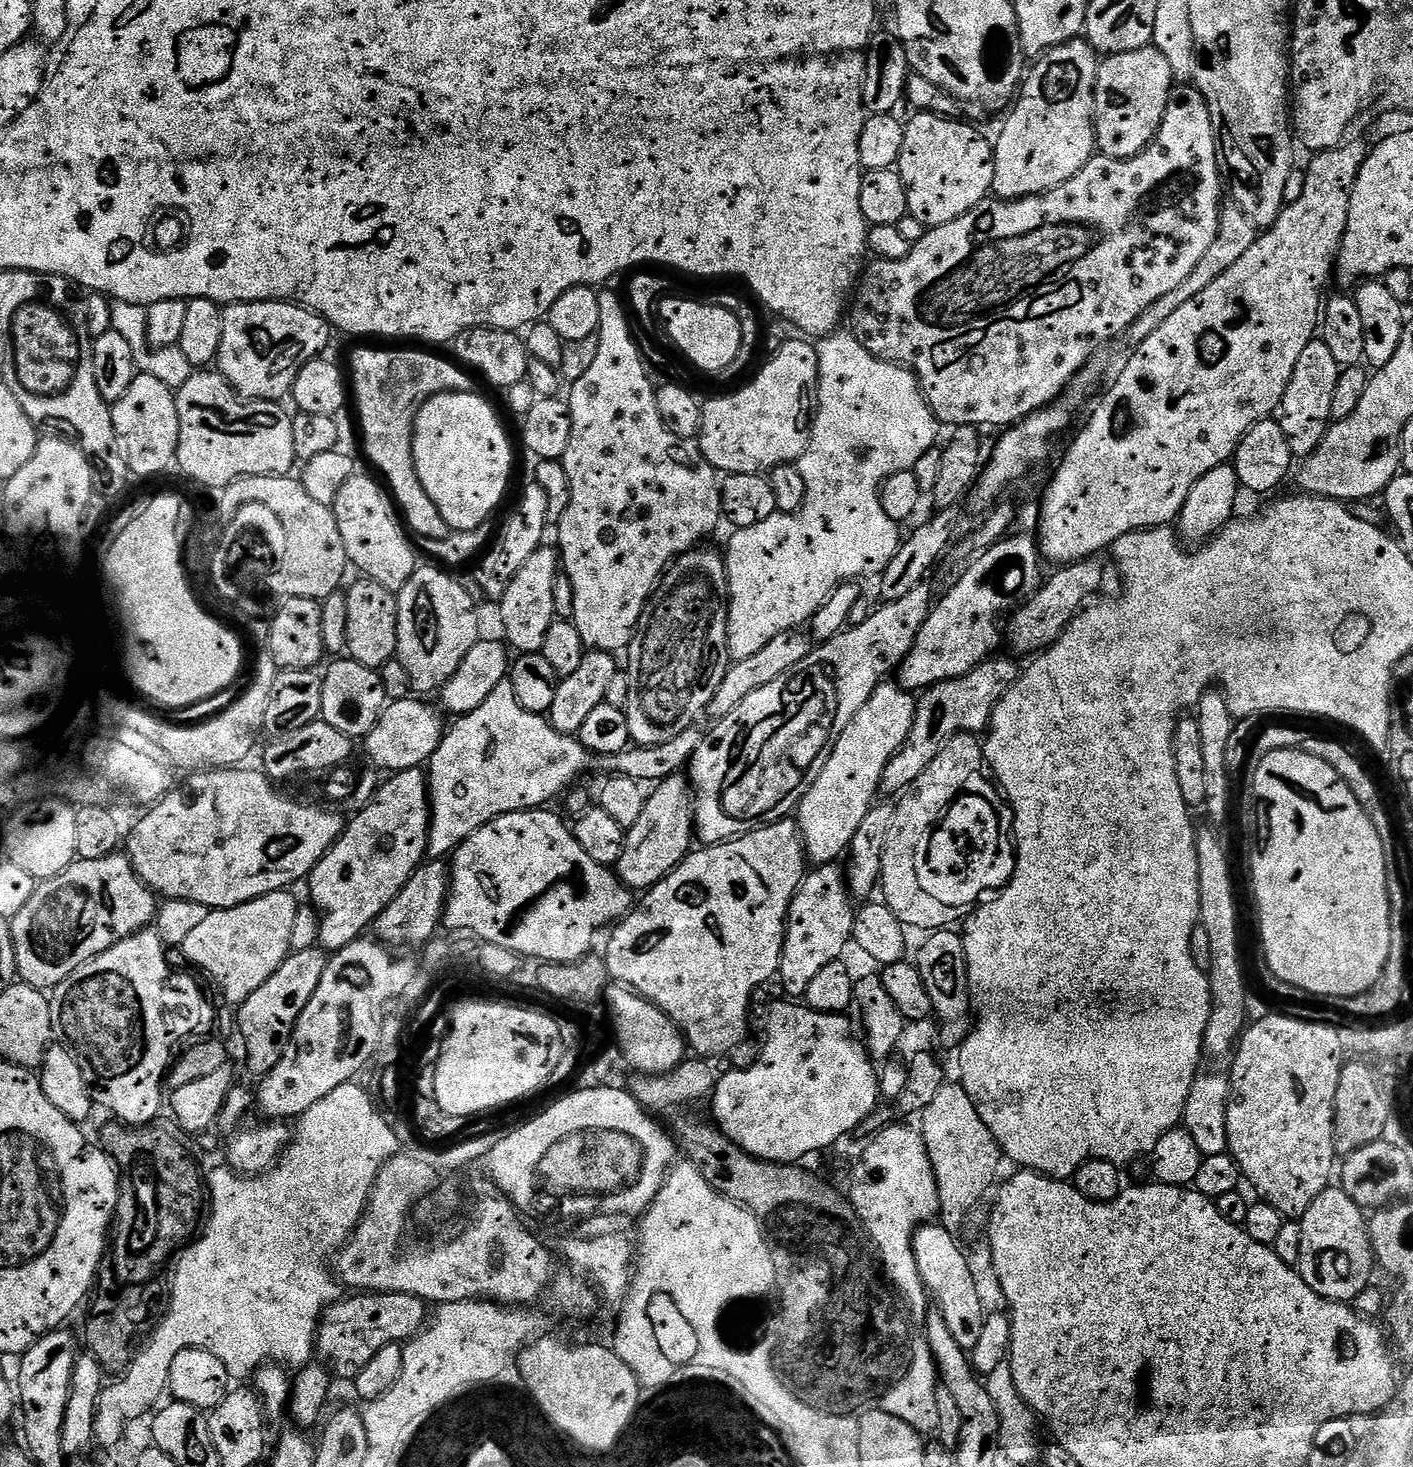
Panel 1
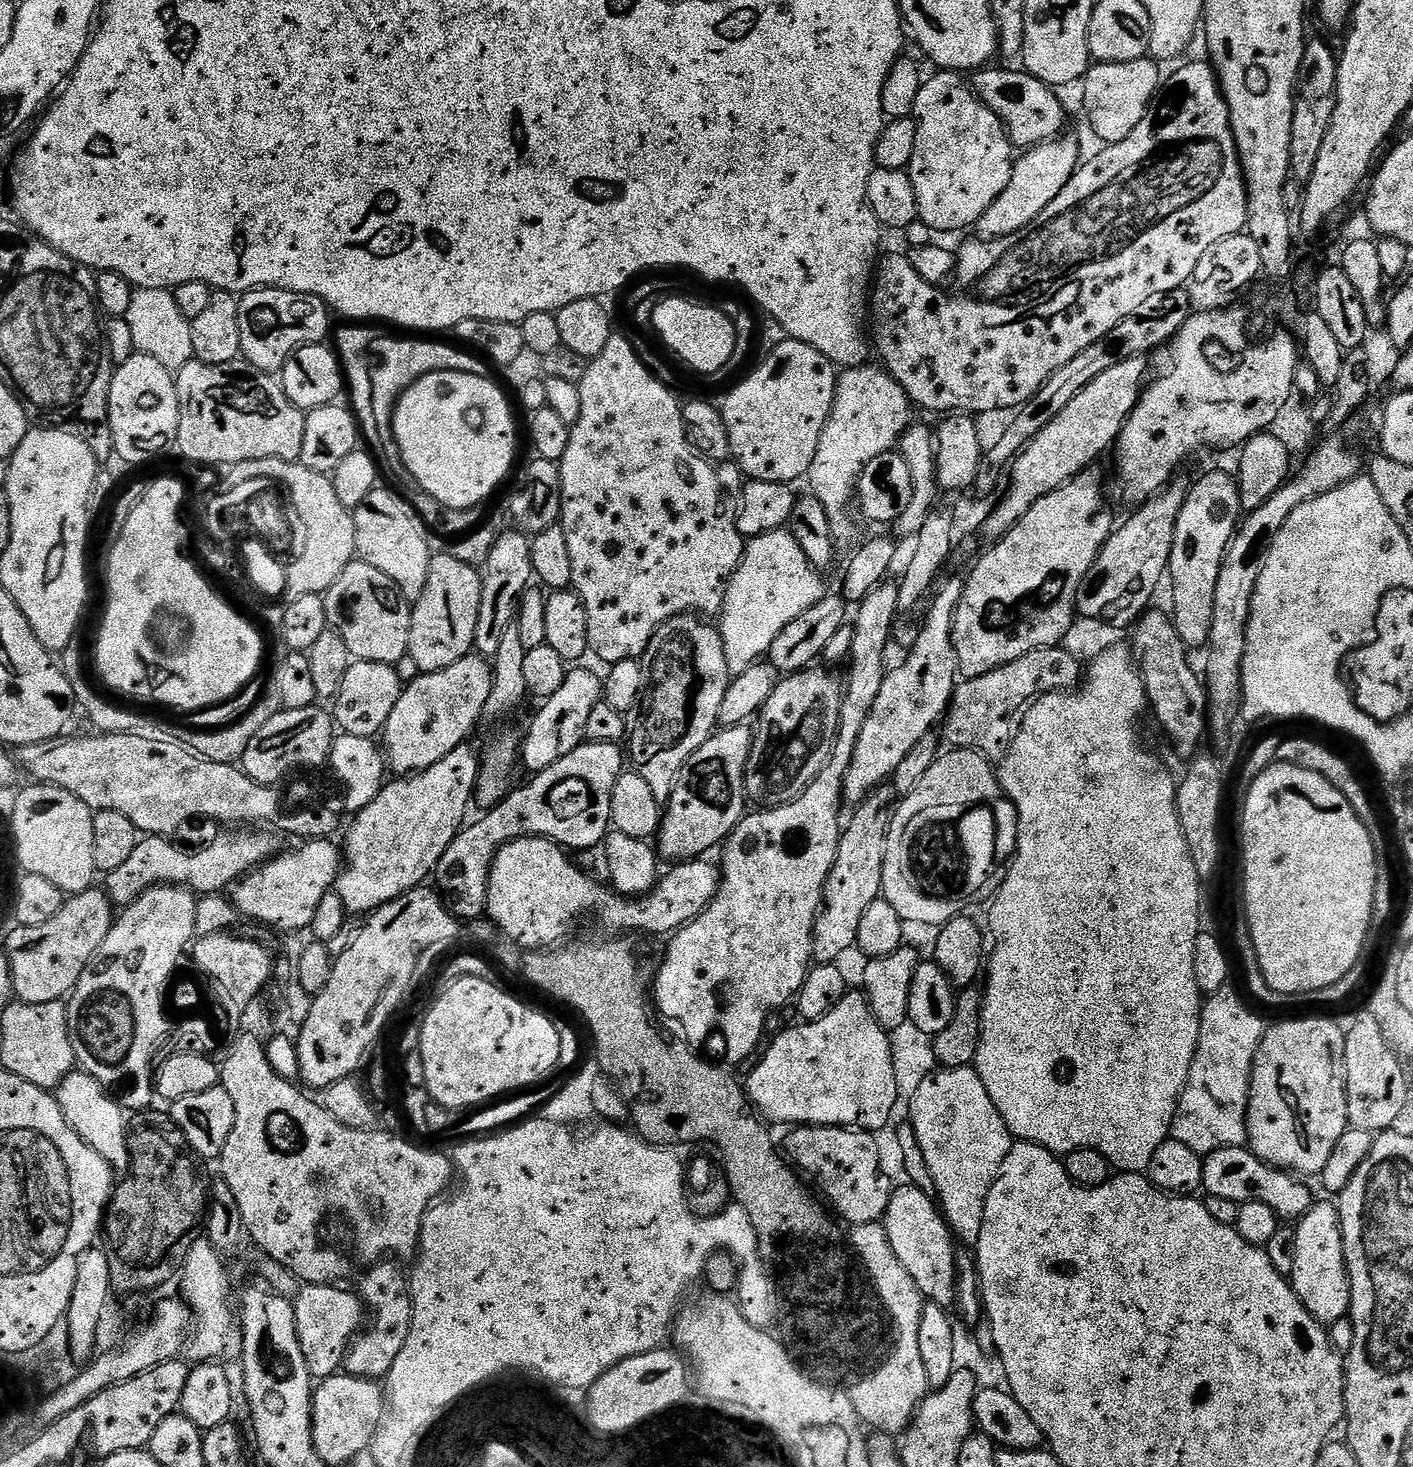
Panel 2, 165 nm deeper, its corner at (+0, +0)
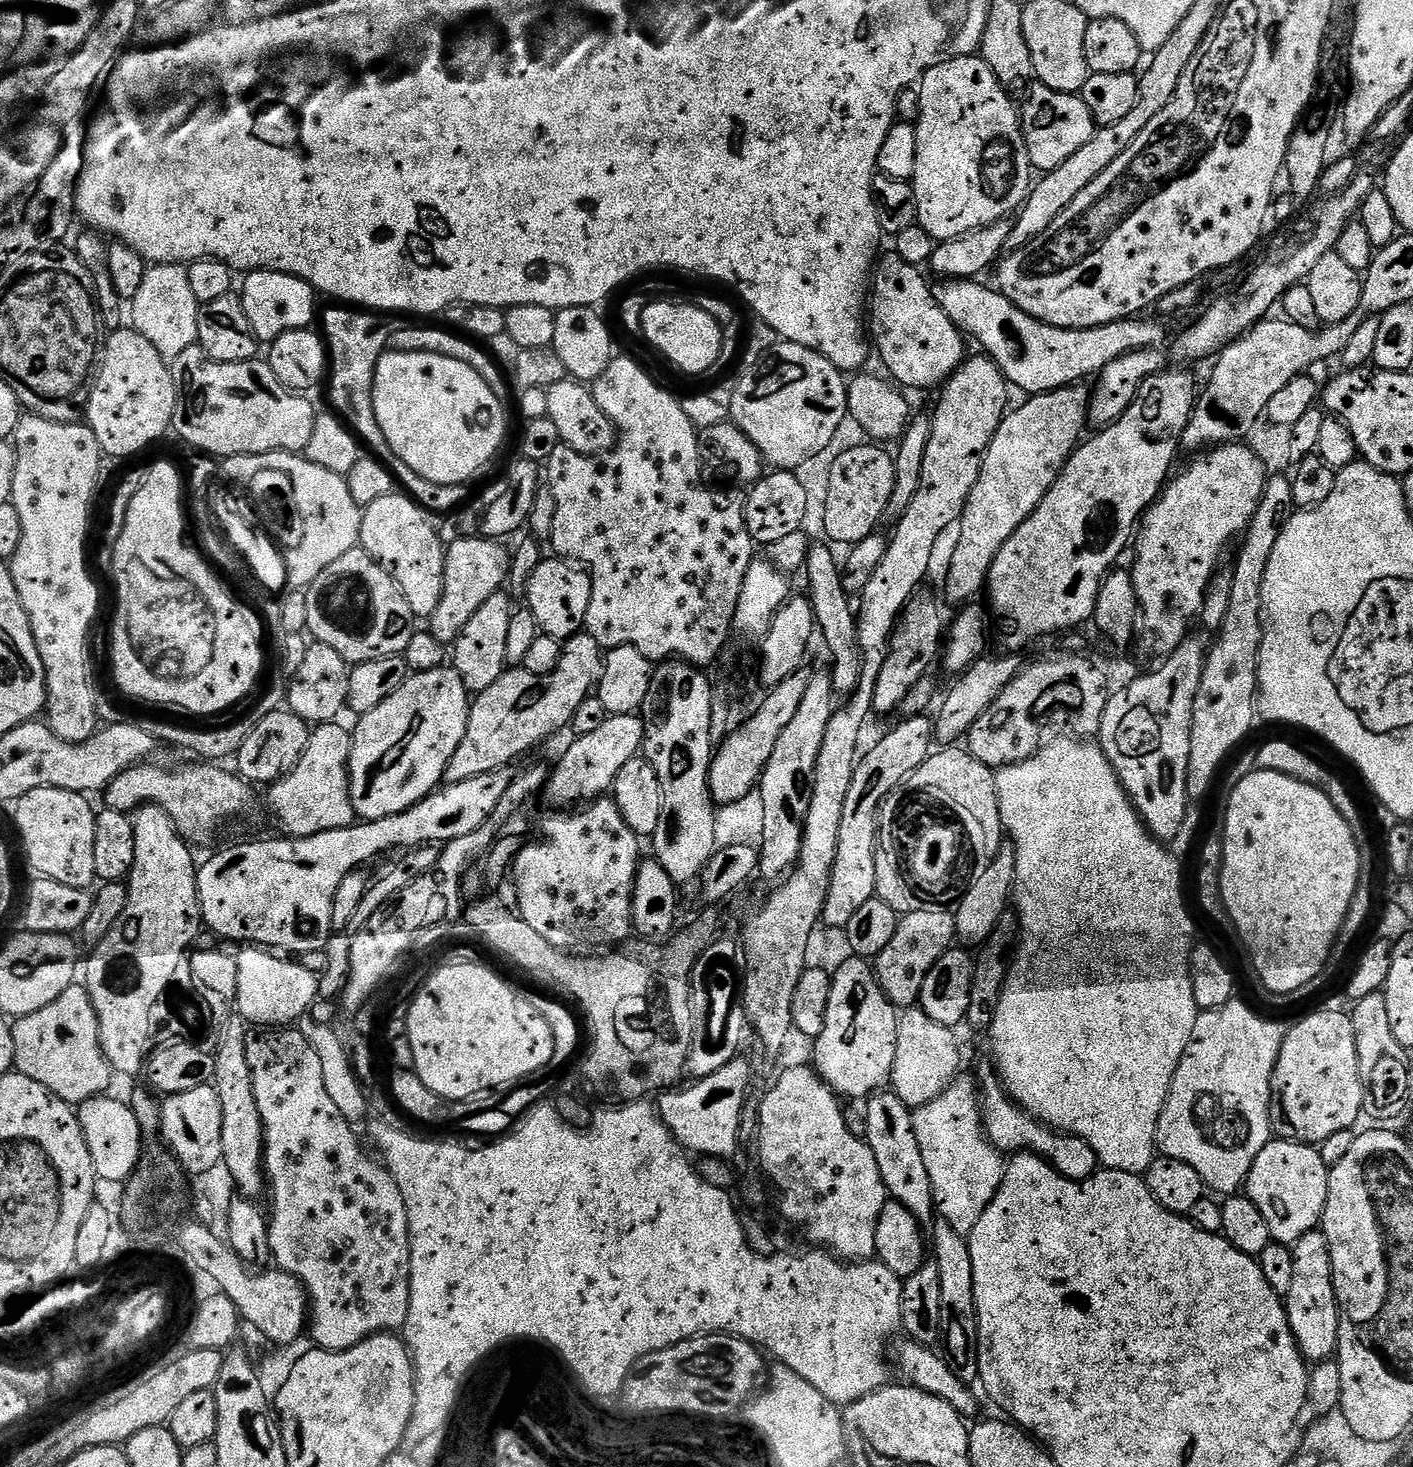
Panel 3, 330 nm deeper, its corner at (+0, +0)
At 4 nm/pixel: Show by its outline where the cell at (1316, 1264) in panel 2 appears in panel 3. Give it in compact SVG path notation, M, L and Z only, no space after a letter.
M1323 1231L1308 1232L1291 1245L1294 1258L1294 1279L1286 1297L1288 1321L1296 1339L1296 1345L1305 1361L1319 1362L1337 1355L1338 1330L1340 1329L1340 1303L1336 1300L1330 1246Z

